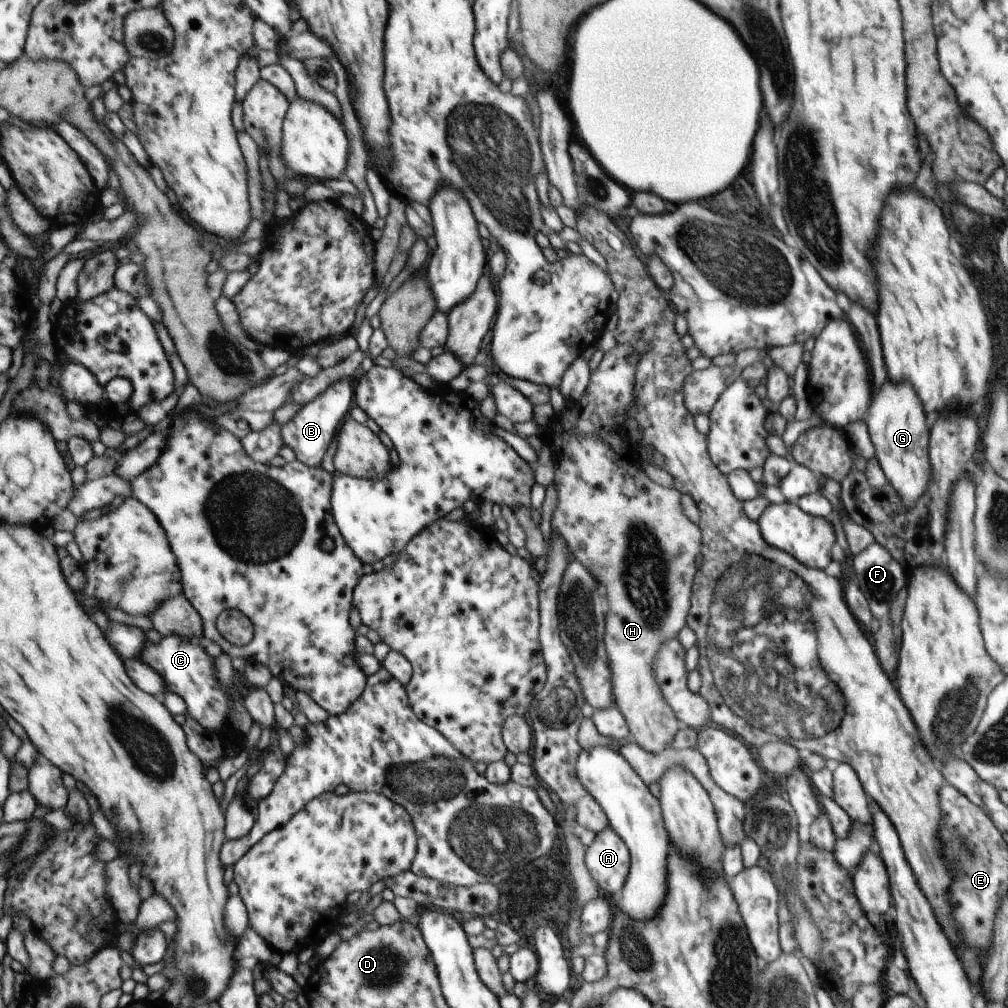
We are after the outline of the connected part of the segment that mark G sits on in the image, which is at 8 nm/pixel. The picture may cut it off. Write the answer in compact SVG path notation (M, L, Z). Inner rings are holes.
M889 380L883 382L872 392L864 423L875 449L875 458L888 483L906 507L914 505L927 489L931 478L931 466L927 444L929 428L925 424L925 412L913 386L909 382L907 384L905 382L893 384Z

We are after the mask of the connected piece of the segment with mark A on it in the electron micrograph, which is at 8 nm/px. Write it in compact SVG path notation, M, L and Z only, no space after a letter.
M609 826L598 832L591 844L585 847L583 860L591 878L601 890L611 896L617 896L617 892L622 891L623 885L629 879L630 853L617 832Z

